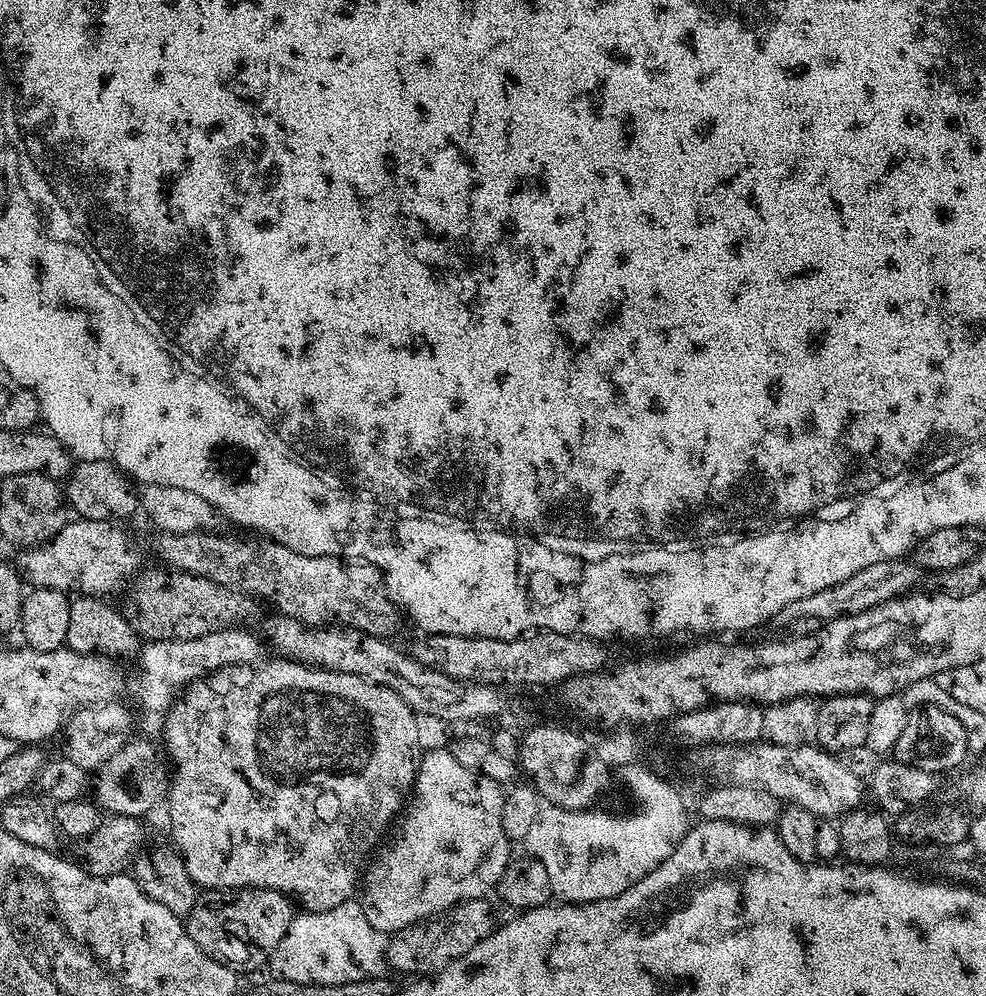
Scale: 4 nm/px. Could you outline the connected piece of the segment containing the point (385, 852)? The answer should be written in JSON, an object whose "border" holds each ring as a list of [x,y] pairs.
{"border":[[[447,747],[432,748],[429,752],[427,749],[421,755],[406,807],[398,823],[391,829],[392,841],[388,845],[385,843],[375,853],[358,888],[358,899],[366,914],[366,922],[370,922],[374,930],[385,934],[398,933],[420,920],[439,916],[461,900],[479,900],[495,889],[508,861],[514,856],[513,845],[502,826],[505,793],[502,788],[500,792],[500,788],[497,781],[486,778],[479,772],[466,770],[466,766],[459,764]]]}

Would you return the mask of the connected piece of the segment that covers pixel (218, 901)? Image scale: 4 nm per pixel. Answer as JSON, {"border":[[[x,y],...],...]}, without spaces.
{"border":[[[233,888],[204,890],[196,897],[196,904],[188,911],[186,927],[197,946],[219,964],[227,964],[233,972],[243,974],[251,968],[269,963],[272,951],[282,942],[294,915],[289,897],[269,888]]]}

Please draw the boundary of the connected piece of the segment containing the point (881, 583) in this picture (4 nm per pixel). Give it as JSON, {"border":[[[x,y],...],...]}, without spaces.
{"border":[[[911,559],[887,560],[874,562],[874,566],[866,566],[866,570],[858,570],[858,574],[850,574],[846,582],[838,582],[838,586],[826,586],[826,590],[818,590],[818,594],[810,594],[810,598],[798,598],[798,602],[790,602],[777,614],[775,627],[784,628],[795,620],[816,620],[827,622],[839,616],[862,614],[862,610],[870,610],[887,600],[898,600],[913,591],[919,582],[922,569]]]}

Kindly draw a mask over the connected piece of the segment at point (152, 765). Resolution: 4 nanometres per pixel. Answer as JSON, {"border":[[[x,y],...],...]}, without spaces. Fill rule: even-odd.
{"border":[[[134,740],[98,769],[91,781],[90,792],[105,813],[144,818],[159,800],[161,803],[165,799],[170,783],[170,768],[165,753],[157,745],[156,749],[148,740]]]}

